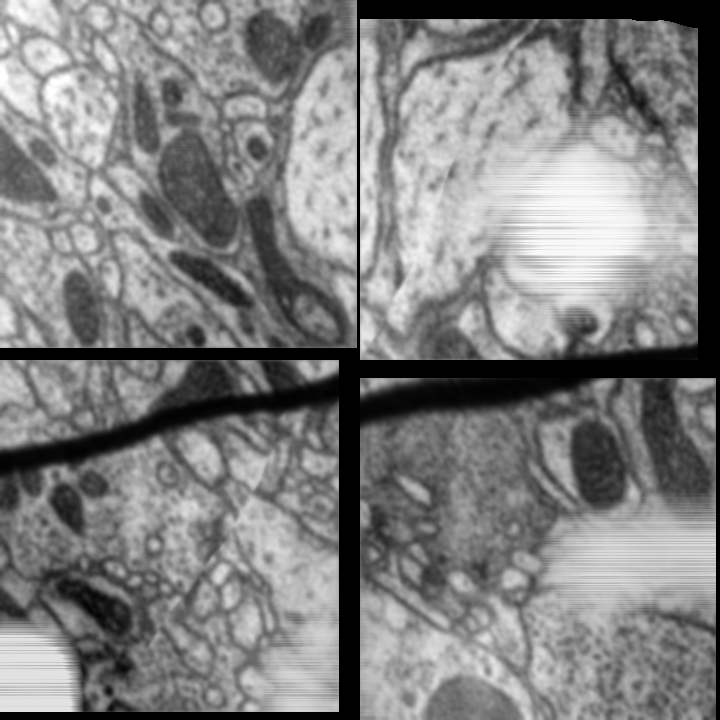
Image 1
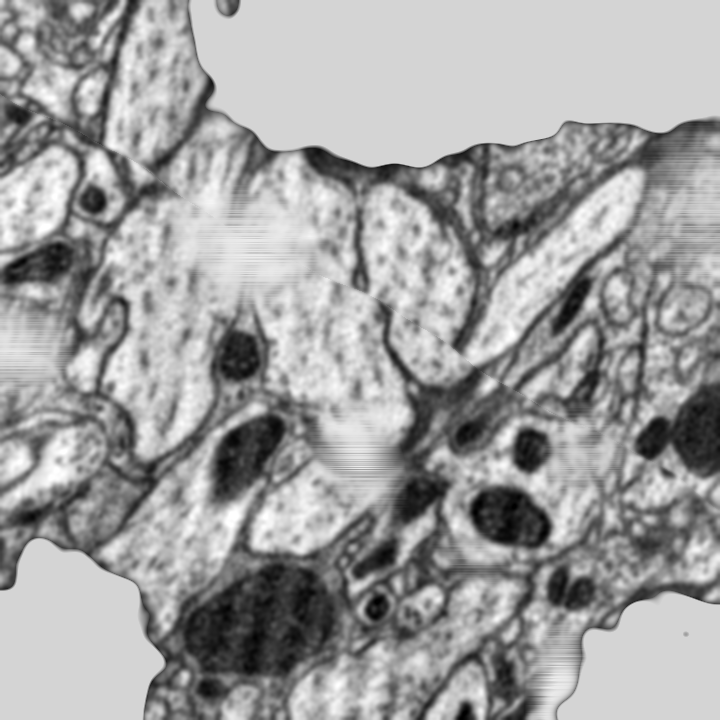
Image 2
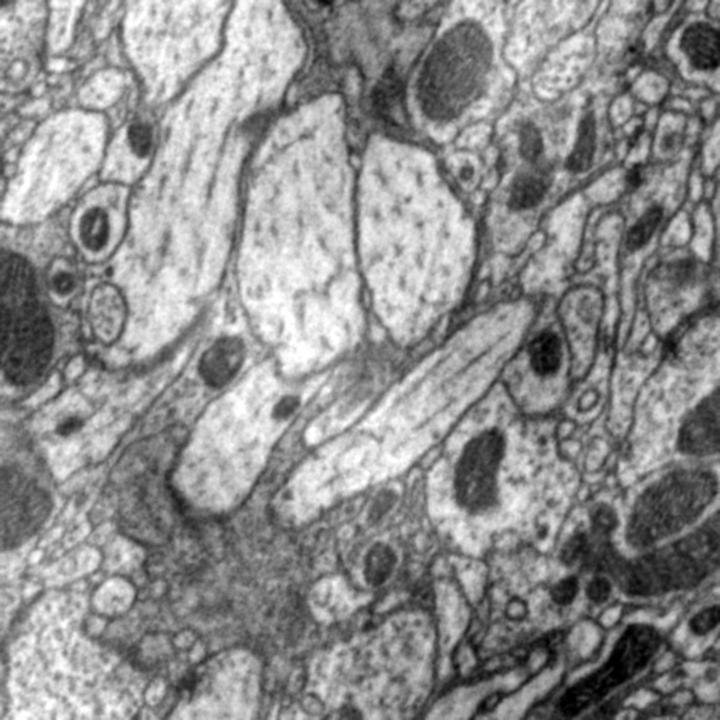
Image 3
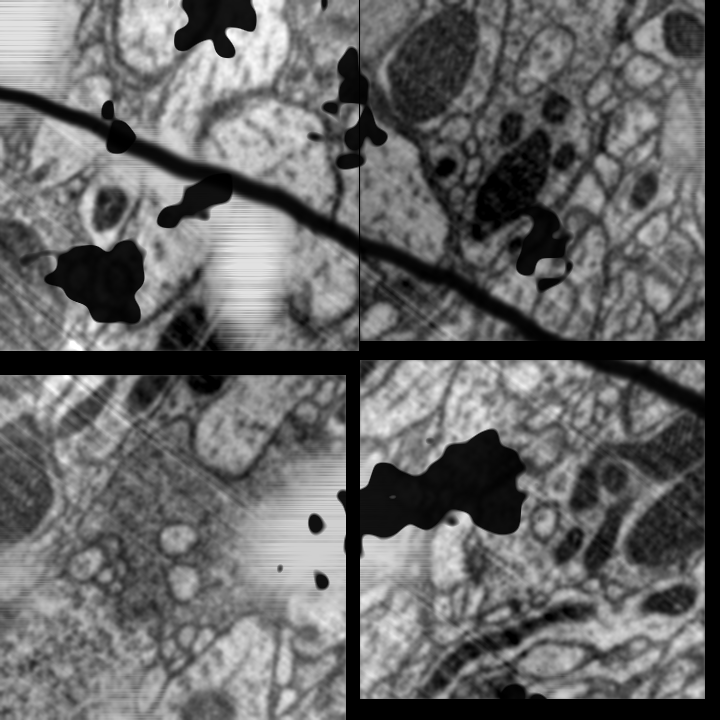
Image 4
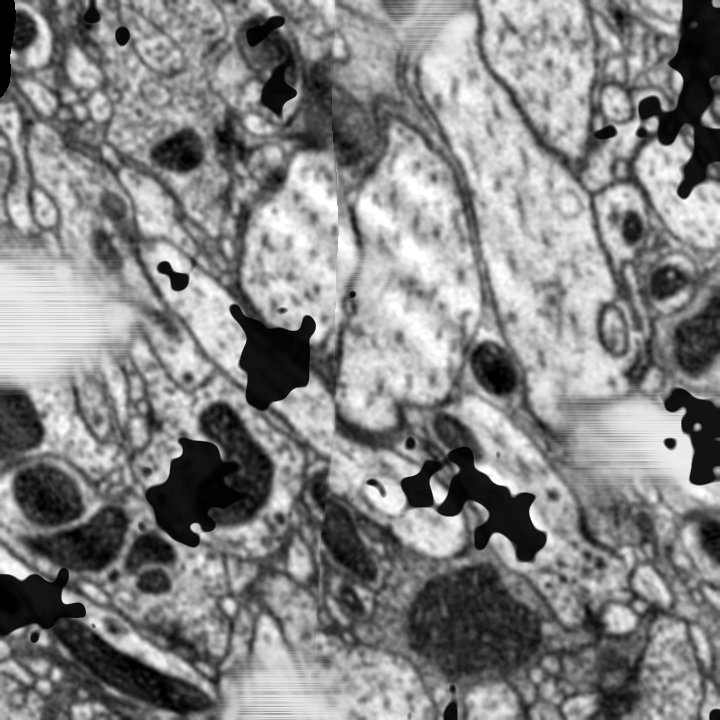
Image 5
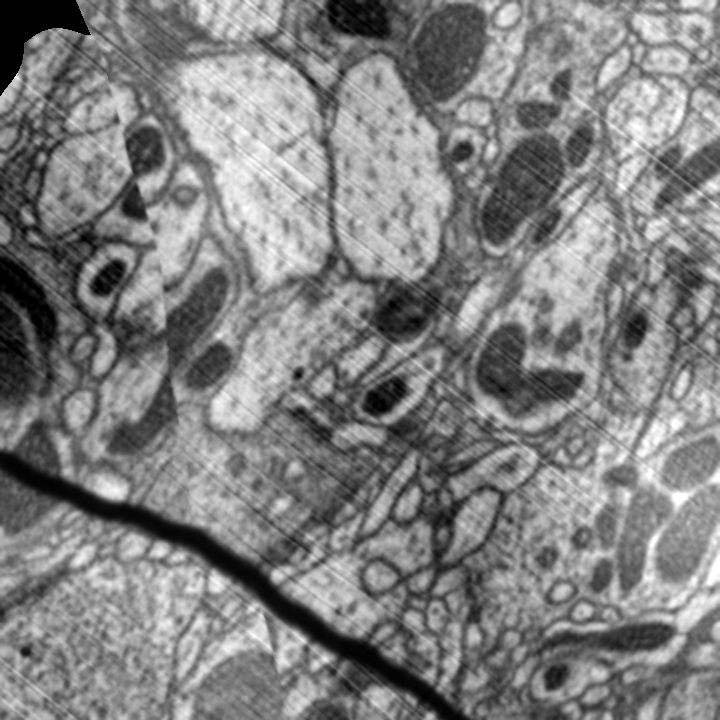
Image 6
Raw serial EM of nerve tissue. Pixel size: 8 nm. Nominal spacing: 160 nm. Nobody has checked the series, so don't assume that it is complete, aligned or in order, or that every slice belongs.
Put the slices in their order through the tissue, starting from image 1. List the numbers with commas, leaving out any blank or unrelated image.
1, 6, 4, 3, 5, 2

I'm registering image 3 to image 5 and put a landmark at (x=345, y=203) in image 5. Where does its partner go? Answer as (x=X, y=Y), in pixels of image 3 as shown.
(x=373, y=189)

